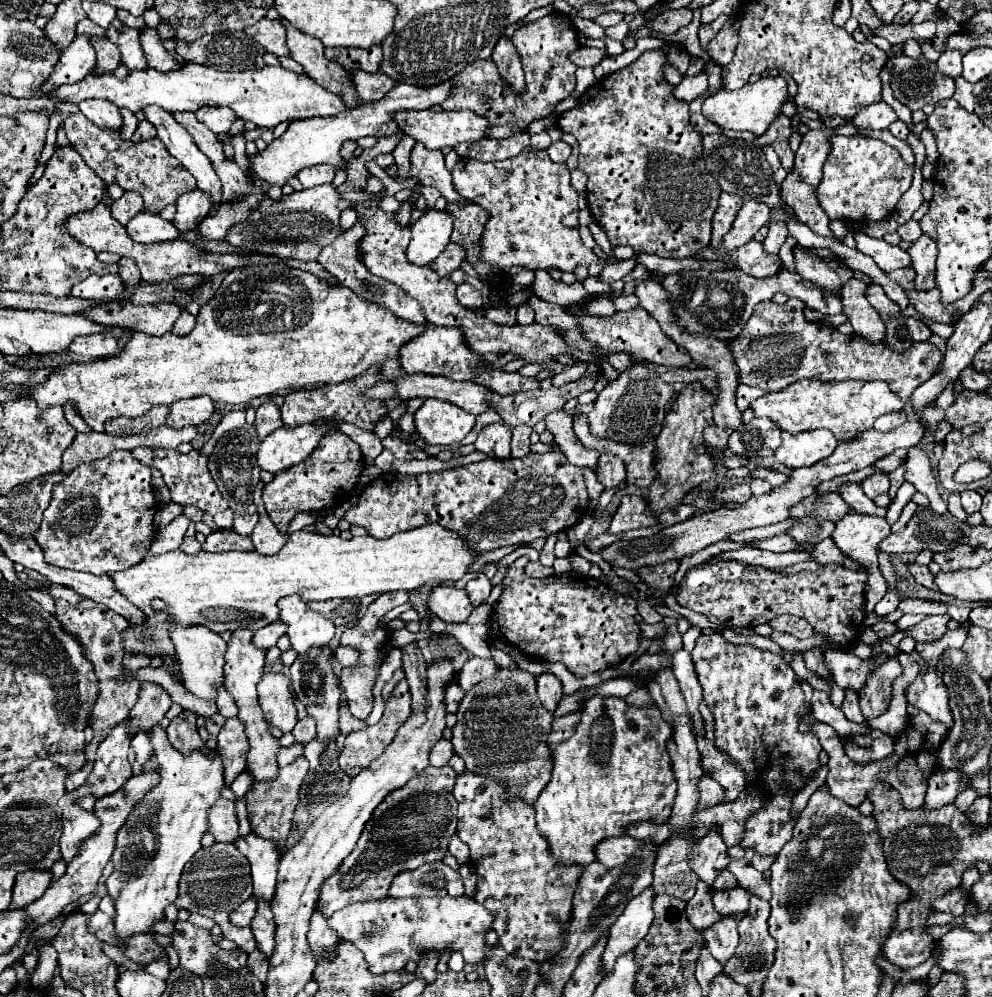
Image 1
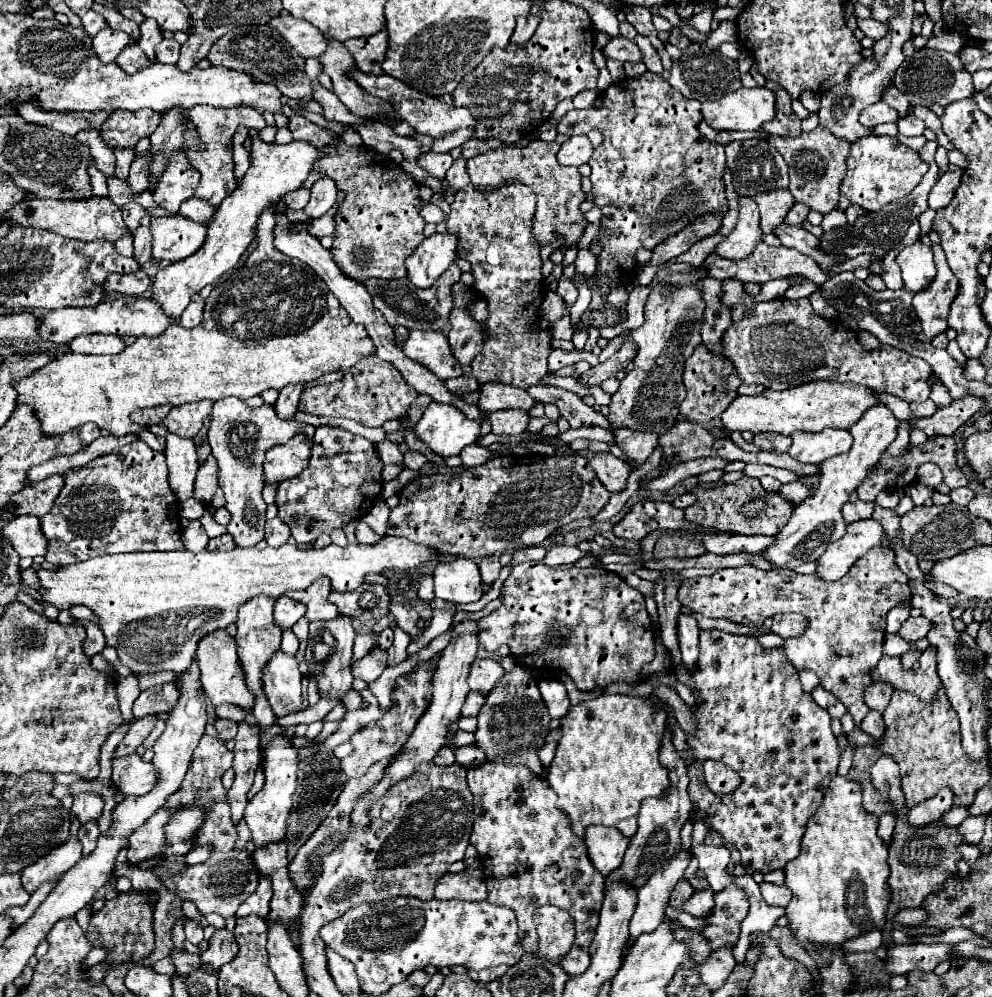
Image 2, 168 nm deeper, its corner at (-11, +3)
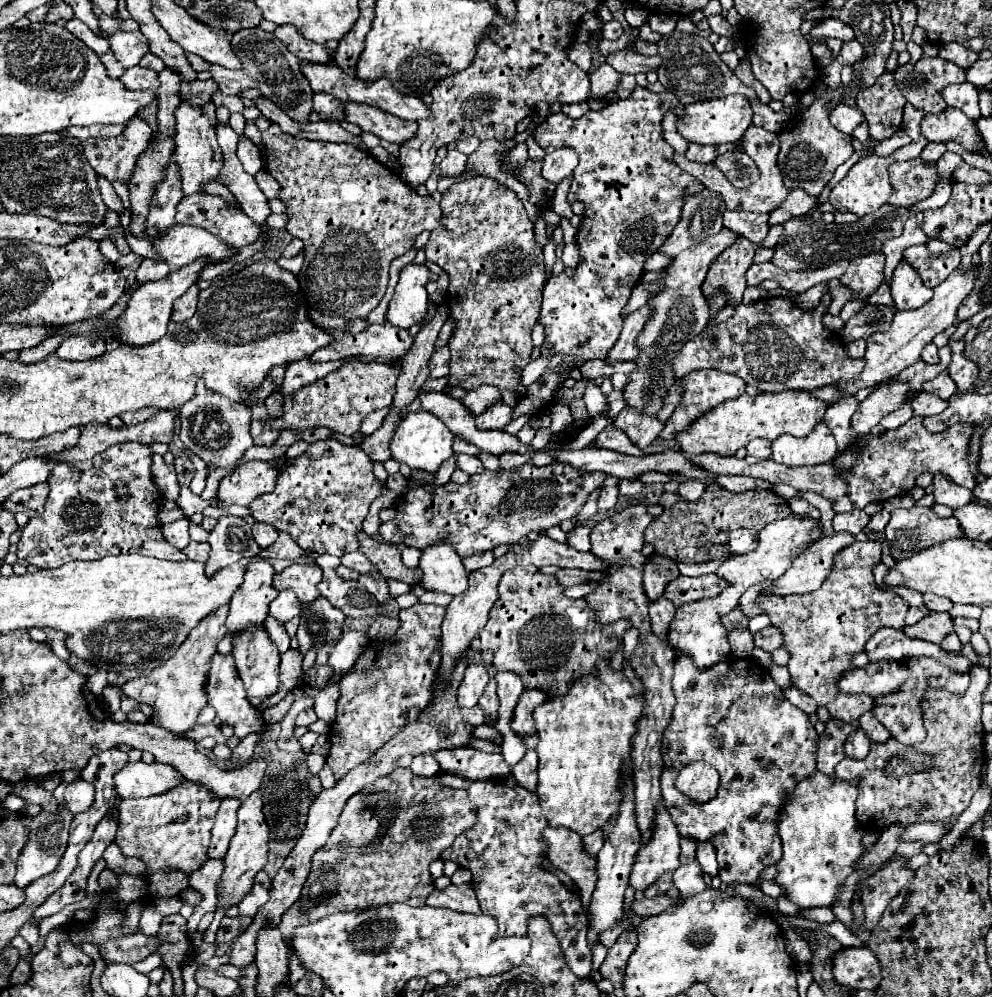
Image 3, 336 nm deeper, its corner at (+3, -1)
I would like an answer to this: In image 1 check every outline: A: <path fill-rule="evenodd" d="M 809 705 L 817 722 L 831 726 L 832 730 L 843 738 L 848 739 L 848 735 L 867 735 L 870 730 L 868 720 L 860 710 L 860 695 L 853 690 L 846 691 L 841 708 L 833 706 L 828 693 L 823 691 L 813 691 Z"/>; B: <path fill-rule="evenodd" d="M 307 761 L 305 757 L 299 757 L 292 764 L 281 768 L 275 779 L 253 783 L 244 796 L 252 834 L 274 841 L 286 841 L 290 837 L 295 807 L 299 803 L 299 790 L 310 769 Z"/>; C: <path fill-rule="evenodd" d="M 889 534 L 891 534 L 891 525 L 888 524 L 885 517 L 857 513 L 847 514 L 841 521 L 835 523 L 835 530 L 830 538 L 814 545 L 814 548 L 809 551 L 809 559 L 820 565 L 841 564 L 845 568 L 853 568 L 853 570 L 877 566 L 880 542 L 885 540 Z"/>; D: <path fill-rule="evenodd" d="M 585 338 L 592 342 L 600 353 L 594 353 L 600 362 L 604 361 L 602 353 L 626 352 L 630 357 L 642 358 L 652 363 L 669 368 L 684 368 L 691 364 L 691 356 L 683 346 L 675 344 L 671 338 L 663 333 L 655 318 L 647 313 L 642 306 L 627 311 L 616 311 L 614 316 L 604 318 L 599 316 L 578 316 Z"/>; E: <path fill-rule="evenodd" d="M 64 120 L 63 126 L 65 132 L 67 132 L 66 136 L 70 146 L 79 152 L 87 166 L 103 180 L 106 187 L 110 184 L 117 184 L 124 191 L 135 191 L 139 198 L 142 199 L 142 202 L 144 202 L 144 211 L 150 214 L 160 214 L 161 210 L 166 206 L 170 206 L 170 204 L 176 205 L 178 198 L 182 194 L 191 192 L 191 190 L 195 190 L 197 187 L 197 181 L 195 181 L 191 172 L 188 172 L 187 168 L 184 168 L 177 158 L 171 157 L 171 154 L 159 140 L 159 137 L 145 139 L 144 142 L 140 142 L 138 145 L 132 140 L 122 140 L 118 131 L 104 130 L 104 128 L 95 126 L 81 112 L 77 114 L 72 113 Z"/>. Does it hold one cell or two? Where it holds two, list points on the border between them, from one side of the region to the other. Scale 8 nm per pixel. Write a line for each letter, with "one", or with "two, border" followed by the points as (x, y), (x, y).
A: two, border (841, 708), (842, 713), (848, 720), (867, 725)
B: one
C: two, border (830, 538), (848, 557), (865, 567)
D: one
E: one

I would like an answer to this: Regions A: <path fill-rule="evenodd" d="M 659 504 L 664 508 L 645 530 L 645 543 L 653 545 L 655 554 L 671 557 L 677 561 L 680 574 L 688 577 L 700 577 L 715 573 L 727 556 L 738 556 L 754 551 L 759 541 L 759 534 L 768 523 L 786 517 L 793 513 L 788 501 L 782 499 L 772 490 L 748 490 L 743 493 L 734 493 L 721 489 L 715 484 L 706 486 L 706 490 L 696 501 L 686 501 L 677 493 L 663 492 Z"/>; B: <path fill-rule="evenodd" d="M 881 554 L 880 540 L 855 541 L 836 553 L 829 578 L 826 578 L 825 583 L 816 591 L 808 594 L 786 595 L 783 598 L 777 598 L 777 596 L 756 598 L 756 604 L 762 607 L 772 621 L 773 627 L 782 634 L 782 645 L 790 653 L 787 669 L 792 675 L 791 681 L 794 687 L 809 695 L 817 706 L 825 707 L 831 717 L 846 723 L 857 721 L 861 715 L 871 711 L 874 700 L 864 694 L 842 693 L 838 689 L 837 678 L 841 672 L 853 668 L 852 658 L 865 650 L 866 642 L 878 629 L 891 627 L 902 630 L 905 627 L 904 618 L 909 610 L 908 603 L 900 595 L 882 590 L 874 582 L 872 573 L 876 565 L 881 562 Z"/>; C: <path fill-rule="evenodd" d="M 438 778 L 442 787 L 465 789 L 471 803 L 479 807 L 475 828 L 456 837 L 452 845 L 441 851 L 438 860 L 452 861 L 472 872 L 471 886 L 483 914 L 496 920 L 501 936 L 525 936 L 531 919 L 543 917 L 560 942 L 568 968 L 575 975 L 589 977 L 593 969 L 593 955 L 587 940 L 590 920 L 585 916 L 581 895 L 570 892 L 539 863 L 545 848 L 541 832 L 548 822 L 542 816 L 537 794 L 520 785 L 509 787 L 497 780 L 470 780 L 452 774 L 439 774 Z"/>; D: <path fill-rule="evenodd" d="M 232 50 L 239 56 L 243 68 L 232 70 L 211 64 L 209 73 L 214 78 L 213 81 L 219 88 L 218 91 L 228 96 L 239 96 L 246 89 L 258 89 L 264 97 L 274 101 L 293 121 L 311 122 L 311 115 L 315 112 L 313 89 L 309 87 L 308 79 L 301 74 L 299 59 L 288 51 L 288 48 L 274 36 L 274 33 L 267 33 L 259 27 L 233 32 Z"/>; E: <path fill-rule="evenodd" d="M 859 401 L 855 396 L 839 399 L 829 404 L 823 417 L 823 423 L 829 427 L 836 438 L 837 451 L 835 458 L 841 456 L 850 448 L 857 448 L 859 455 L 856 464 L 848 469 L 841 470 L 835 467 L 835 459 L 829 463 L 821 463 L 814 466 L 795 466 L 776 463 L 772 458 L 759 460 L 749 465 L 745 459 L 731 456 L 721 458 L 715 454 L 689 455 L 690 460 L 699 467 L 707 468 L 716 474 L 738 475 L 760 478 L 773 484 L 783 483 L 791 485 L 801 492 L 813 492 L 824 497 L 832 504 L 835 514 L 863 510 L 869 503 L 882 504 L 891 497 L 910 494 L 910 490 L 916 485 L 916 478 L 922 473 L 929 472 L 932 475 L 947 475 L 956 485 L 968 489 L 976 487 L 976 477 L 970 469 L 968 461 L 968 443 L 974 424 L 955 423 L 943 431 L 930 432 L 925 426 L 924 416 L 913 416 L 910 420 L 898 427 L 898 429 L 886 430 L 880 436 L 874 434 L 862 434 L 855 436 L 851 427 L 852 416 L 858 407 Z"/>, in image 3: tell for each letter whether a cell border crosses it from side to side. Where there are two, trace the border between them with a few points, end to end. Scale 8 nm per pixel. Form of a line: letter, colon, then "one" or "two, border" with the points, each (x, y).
A: two, border (722, 560), (709, 559), (702, 562), (677, 562)
B: one
C: one
D: one
E: one

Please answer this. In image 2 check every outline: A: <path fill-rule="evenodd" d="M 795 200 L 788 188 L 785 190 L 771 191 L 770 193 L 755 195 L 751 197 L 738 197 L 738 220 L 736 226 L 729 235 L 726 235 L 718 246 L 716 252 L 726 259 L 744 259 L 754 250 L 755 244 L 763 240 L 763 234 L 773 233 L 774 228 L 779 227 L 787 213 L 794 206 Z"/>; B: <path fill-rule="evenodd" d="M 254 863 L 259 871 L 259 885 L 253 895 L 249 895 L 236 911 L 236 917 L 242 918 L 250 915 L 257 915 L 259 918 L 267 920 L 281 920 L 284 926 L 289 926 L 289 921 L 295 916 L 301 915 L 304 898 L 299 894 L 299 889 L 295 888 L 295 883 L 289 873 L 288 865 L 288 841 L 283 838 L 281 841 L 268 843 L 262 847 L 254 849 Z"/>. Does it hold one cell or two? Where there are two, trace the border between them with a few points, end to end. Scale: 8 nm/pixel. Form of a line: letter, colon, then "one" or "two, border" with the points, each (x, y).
A: two, border (753, 198), (758, 209), (758, 228), (763, 233)
B: two, border (260, 876), (265, 877), (269, 881), (272, 891), (267, 919)

